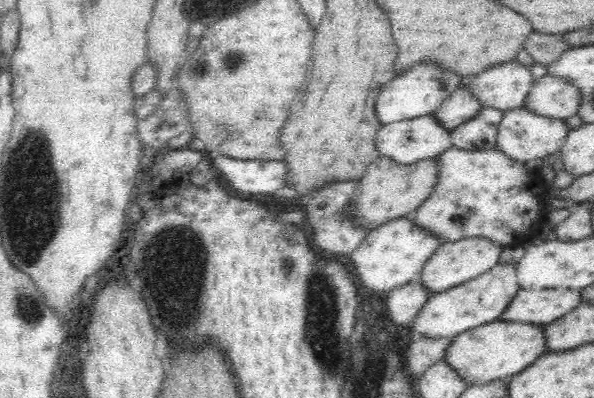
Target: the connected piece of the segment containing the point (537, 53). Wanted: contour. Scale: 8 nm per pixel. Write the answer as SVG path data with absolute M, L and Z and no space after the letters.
M533 31L526 39L523 48L532 56L536 64L550 66L552 62L558 61L573 47L560 35L541 34Z

